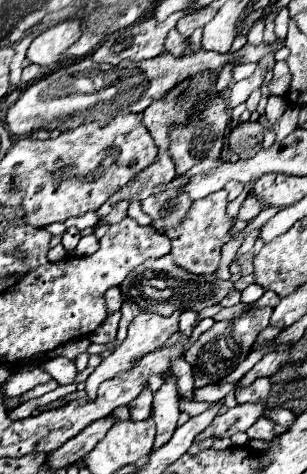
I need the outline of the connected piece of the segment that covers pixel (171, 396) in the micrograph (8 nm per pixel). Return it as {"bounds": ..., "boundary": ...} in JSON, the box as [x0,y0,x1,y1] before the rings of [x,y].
{"bounds":[152,377,180,449],"boundary":[[[172,377],[170,381],[164,381],[164,385],[154,393],[154,403],[152,403],[152,419],[156,423],[156,439],[152,449],[160,449],[166,445],[176,431],[176,421],[180,417],[178,409],[178,393],[176,393],[176,379]]]}

